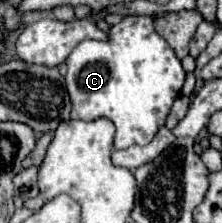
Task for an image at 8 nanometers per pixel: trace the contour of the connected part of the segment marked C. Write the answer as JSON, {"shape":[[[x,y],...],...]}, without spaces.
{"shape":[[[127,16],[109,30],[109,42],[83,40],[67,58],[65,84],[79,120],[91,122],[107,118],[115,124],[115,148],[149,144],[153,134],[165,124],[165,118],[181,94],[185,70],[171,46],[155,32],[153,18]]]}

